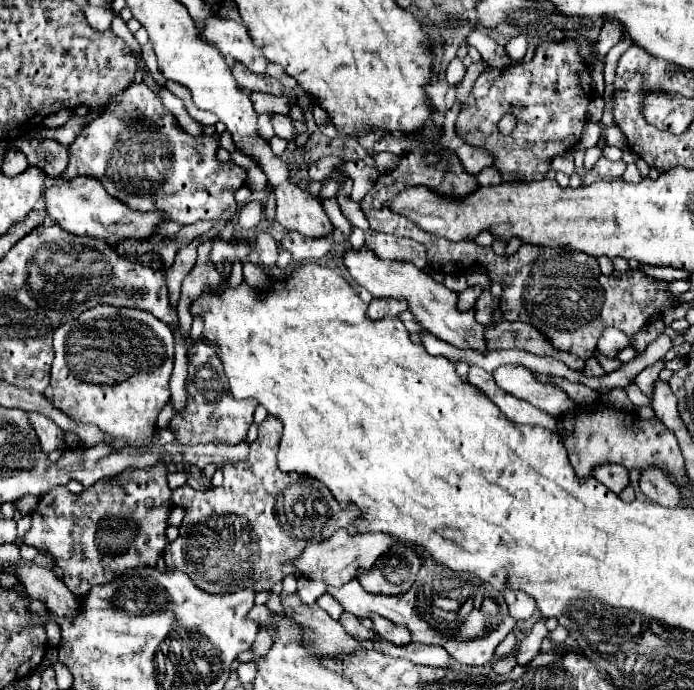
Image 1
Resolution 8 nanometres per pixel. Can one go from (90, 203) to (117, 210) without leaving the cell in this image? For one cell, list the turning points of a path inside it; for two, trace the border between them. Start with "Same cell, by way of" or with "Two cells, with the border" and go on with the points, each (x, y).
Same cell, by way of (103, 210)

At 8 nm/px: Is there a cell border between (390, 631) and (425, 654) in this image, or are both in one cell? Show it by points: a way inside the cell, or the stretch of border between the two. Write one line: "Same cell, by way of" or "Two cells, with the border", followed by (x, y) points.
Two cells, with the border (380, 637), (384, 638), (386, 641), (389, 641), (391, 644), (400, 647), (404, 647), (404, 645), (409, 645), (411, 642), (413, 642)

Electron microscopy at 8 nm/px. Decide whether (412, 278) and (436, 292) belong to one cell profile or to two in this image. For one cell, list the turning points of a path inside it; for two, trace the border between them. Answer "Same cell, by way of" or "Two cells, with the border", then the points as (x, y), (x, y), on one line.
Same cell, by way of (434, 290)

